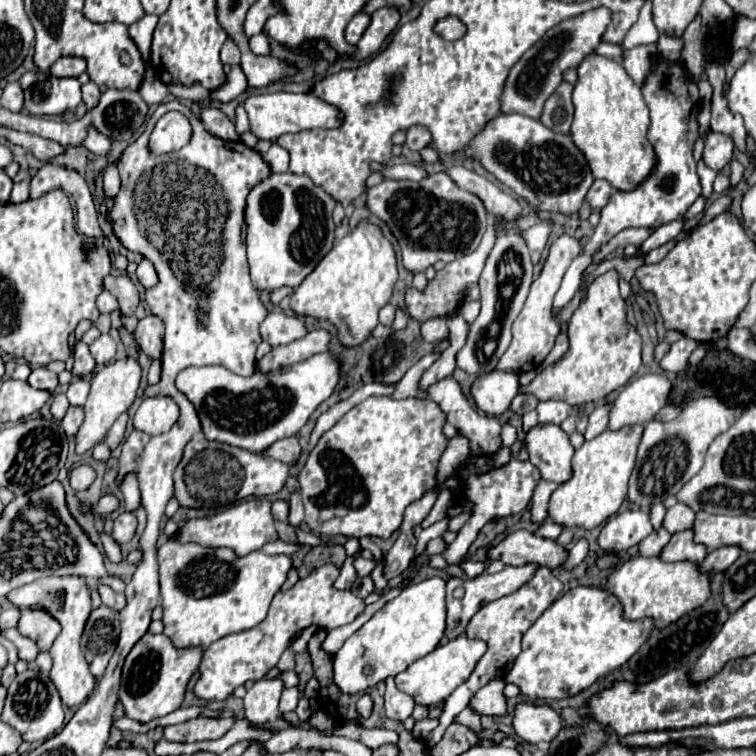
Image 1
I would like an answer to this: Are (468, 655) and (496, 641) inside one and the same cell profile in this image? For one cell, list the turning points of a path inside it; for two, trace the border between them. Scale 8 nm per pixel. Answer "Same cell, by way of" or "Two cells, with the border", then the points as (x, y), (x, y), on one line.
Two cells, with the border (442, 707), (447, 698), (461, 684), (464, 684), (468, 677), (471, 677), (477, 662), (487, 652), (486, 642), (479, 639), (470, 639), (465, 633)

